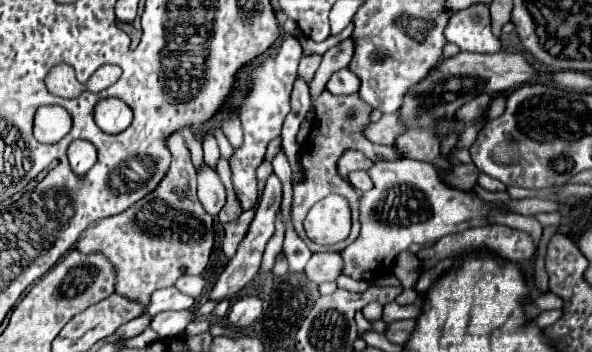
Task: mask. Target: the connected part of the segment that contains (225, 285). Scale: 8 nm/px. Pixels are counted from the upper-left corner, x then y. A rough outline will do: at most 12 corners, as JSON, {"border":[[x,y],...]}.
{"border":[[272,173],[235,256],[209,300],[243,290],[261,266],[275,232],[281,182]]}

